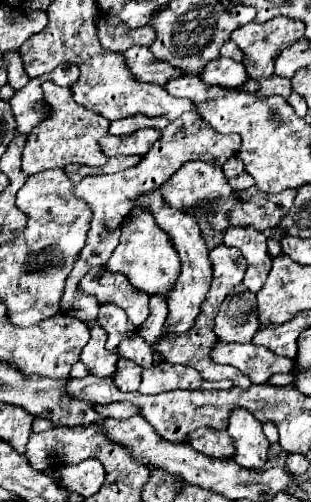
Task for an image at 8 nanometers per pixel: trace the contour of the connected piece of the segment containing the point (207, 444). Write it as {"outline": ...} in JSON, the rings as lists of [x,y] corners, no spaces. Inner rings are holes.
{"outline":[[[198,428],[196,432],[190,434],[190,442],[196,452],[202,452],[212,458],[234,456],[232,438],[226,432],[220,432],[214,428]]]}

